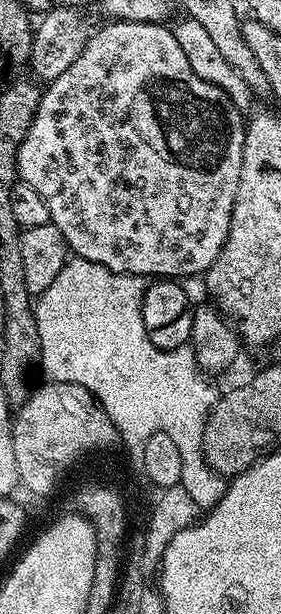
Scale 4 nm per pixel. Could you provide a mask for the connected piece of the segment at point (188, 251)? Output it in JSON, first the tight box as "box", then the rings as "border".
{"box":[17,20,246,280],"border":[[[116,20],[105,25],[109,26],[103,27],[98,34],[97,31],[90,33],[88,40],[85,41],[83,52],[79,52],[79,56],[75,56],[75,62],[71,64],[71,68],[67,68],[67,72],[63,72],[63,76],[59,76],[41,90],[41,99],[37,101],[37,111],[31,120],[31,126],[27,128],[27,136],[23,136],[23,140],[17,146],[17,173],[20,181],[31,184],[31,188],[35,188],[35,192],[39,192],[39,196],[43,196],[43,204],[47,204],[50,223],[59,228],[66,246],[76,257],[86,258],[95,264],[103,264],[103,268],[107,268],[112,274],[140,274],[156,276],[161,280],[186,280],[185,278],[191,277],[192,274],[204,275],[205,271],[211,268],[211,264],[215,264],[215,260],[227,240],[227,232],[231,228],[231,212],[235,204],[235,192],[239,192],[239,172],[243,164],[246,119],[243,117],[242,111],[222,90],[215,88],[215,84],[207,84],[207,80],[200,78],[191,68],[191,64],[187,64],[187,56],[183,56],[183,48],[179,48],[179,40],[175,40],[173,31],[168,25],[160,22],[118,22]]]}

